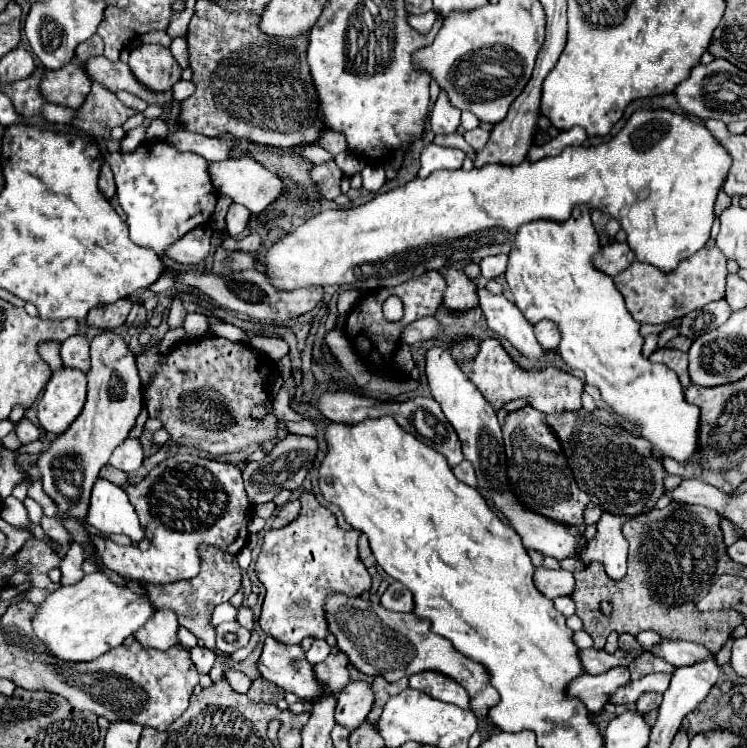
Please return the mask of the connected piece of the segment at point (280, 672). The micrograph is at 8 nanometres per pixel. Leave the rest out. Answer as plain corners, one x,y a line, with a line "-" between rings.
267,637
259,659
259,673
283,691
295,693
301,701
309,701
309,705
329,695
317,679
315,669
307,661
301,645
285,645

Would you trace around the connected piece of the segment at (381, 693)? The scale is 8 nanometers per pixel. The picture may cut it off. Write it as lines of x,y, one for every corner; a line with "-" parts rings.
377,675
377,677
373,679
371,685
373,685
373,691
375,691
375,703
373,703
371,713
367,715
367,719
369,719
371,723
377,721
379,715
383,713
383,705
387,703
387,699
389,699
391,695
397,695
399,691
403,691
403,689
407,687
407,681
409,681
409,677
403,677
403,679
395,681
395,683
385,681
381,675

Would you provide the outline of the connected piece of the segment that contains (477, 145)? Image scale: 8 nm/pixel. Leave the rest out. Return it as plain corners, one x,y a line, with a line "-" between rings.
477,127
477,129
467,131
463,137
465,137
465,141
467,141
475,151
481,151
481,149
485,147
485,143
489,141
489,131
485,131
485,129

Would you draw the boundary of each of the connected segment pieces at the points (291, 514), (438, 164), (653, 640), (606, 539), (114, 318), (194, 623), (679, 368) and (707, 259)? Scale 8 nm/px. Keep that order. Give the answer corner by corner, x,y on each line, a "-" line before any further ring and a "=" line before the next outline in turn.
293,499
293,501
289,501
279,513
277,513
277,517
273,519
273,527
275,529
281,529
281,527
285,527
285,525
289,525
291,521
295,521
297,519
297,515
299,515
299,511
301,511
301,505
299,505
299,501
297,499
=
431,143
421,151
419,177
427,177
437,169
461,169
463,159
465,159
465,153
461,149
447,149
=
643,631
637,635
637,640
643,651
651,652
651,649
661,641
660,635
653,631
=
603,513
601,519
597,521
597,537
589,541
589,547
581,553
581,559
585,563
601,561
611,579
621,579
627,571
625,561
629,549
629,543
623,537
621,527
631,519
635,519
635,515
621,517
621,515
=
119,299
113,305
103,305
103,307
95,307
89,311
87,315
87,323
97,327
97,329
117,329
127,321
127,315
131,311
133,301
131,299
=
203,547
203,551
199,551
199,555
203,557
203,563
201,563
201,571
195,579
177,581
177,583
169,583
169,585
141,584
147,587
147,591
151,593
151,599
155,599
157,609
173,609
179,617
179,625
187,627
197,639
203,641
203,645
207,645
211,651
215,651
217,649
215,647
216,632
215,627
211,625
211,615
219,603
229,601
239,591
241,567
237,565
237,557
223,555
215,547
=
661,347
657,349
655,353
649,355
649,359
653,363
665,363
667,367
671,367
679,379
681,379
681,385
687,389
689,387
689,373
687,373
687,353
681,353
679,349
667,349
667,347
=
703,247
691,257
683,259
677,269
663,273
661,269
649,263
633,263
621,275
615,275
615,287
625,297
627,309
639,323
669,323
673,319
685,317
689,311
699,309
711,301
725,297
727,283
727,259
719,253
717,247

